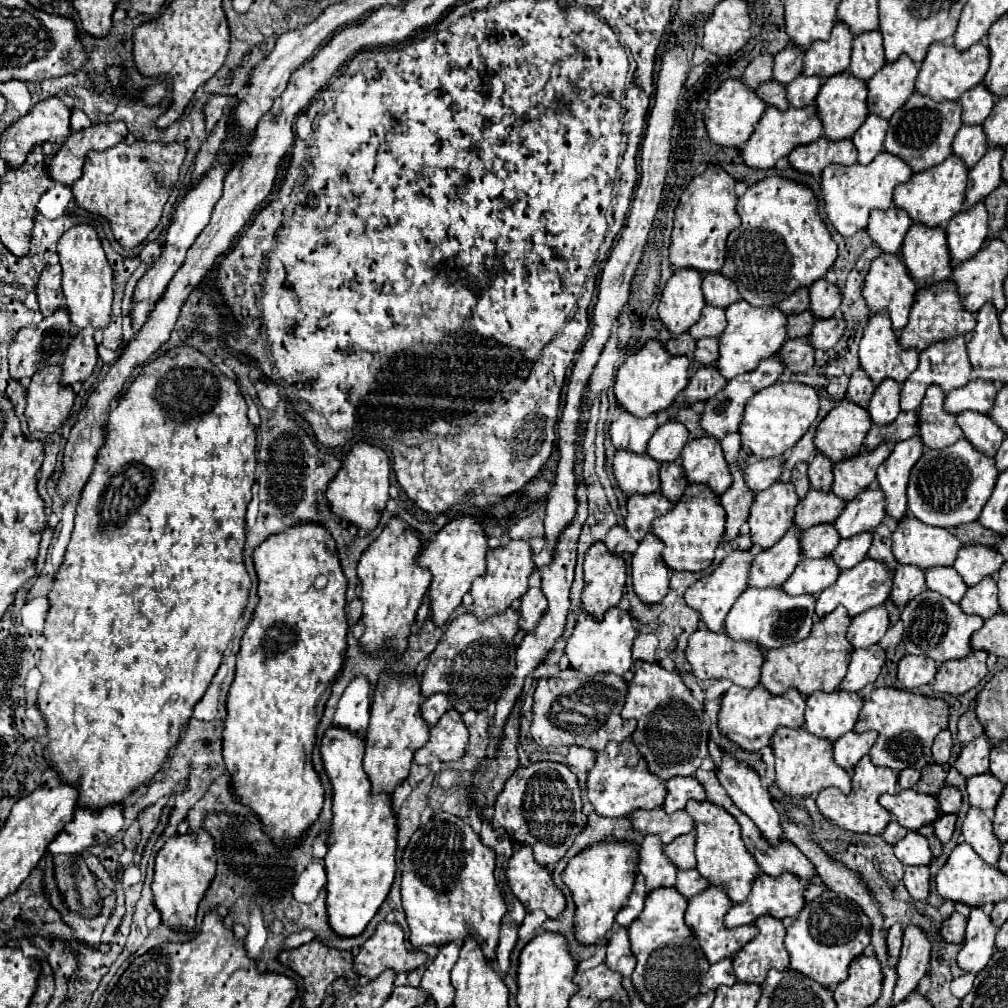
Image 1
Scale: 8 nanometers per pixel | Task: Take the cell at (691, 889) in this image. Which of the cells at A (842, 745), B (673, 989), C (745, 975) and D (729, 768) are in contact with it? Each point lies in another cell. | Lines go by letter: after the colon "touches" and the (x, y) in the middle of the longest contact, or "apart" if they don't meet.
A: apart
B: touches (679, 893)
C: apart
D: apart

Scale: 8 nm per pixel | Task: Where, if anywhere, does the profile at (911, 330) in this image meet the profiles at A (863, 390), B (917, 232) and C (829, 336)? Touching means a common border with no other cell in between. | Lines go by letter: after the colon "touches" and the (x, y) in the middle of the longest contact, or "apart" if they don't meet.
A: apart
B: touches (933, 283)
C: apart

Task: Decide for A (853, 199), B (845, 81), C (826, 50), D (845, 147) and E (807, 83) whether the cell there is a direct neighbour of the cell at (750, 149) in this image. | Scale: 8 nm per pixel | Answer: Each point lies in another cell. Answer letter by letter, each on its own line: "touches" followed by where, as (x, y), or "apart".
A: apart
B: touches (819, 119)
C: apart
D: touches (801, 145)
E: touches (802, 107)

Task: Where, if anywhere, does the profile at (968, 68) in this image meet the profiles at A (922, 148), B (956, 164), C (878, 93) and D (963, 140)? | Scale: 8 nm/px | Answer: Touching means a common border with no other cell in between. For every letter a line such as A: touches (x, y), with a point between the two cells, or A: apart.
A: touches (933, 99)
B: apart
C: touches (916, 78)
D: apart

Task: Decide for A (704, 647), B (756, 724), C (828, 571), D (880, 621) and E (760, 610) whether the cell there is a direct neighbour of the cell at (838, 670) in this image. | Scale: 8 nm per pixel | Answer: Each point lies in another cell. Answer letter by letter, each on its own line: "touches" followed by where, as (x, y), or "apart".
A: touches (760, 669)
B: touches (780, 694)
C: apart
D: touches (848, 637)
E: touches (794, 642)

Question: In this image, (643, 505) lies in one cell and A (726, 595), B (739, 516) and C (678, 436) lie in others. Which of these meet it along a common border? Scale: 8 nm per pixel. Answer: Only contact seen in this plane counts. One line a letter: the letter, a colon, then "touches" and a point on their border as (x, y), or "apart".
A: apart
B: apart
C: apart

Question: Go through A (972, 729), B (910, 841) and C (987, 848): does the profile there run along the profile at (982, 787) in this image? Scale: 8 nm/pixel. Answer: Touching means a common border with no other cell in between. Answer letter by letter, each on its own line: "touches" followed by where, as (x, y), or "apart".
A: apart
B: apart
C: touches (980, 810)

